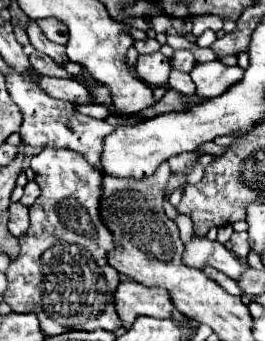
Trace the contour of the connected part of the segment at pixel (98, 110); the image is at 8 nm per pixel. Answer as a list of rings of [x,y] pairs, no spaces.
[[[100,104],[79,105],[76,110],[81,114],[88,115],[97,119],[104,119],[110,115],[108,109]]]

